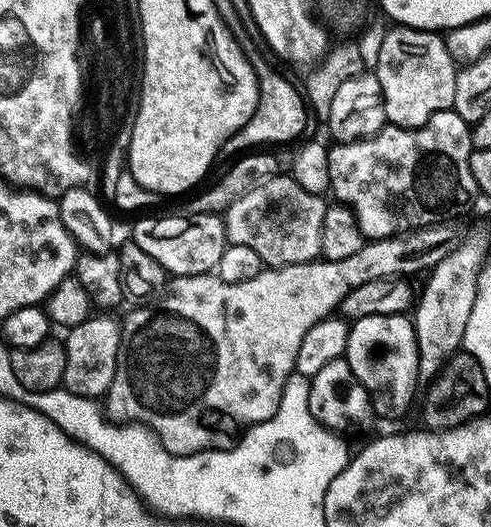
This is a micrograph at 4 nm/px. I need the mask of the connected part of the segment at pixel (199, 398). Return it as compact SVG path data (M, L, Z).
M443 220L435 222L432 226L418 226L414 230L404 231L402 234L393 234L391 238L366 240L363 241L360 252L352 252L352 256L344 256L344 260L336 260L335 262L315 260L304 264L296 264L295 266L263 268L259 274L252 276L252 280L244 280L243 282L226 282L214 272L194 274L191 278L175 277L168 293L161 299L157 308L150 304L142 304L134 308L138 310L132 311L126 320L124 319L124 323L121 325L122 344L121 354L118 357L118 367L115 370L115 378L104 395L106 412L111 419L119 420L122 423L136 422L139 426L146 426L153 430L158 435L158 439L173 454L194 454L196 451L221 447L223 443L233 439L239 433L238 426L249 428L255 426L257 422L268 420L274 415L280 404L284 384L289 380L291 374L295 373L296 352L300 352L300 344L304 341L308 328L312 328L317 322L322 322L325 318L331 317L331 314L339 307L341 300L348 296L354 288L359 288L362 284L368 284L369 281L398 280L402 278L401 274L418 274L421 270L423 272L431 271L434 266L440 264L444 257L453 252L458 247L458 243L463 240L464 234L458 231L456 223L457 221L454 220Z

